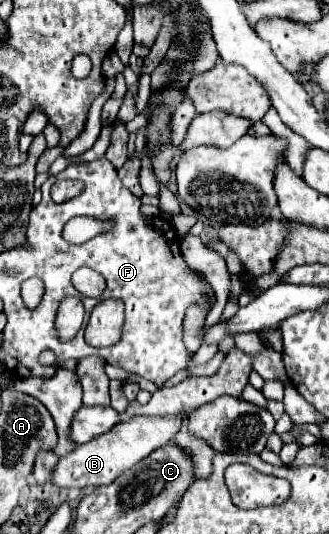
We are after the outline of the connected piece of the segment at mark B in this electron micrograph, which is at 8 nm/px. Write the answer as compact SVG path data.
M132 417L130 421L120 421L102 437L94 437L88 443L76 445L68 455L58 459L58 465L52 469L50 481L64 489L84 489L84 487L98 487L112 483L120 473L134 467L142 457L148 457L154 449L162 447L164 443L172 441L176 431L180 429L180 417Z

